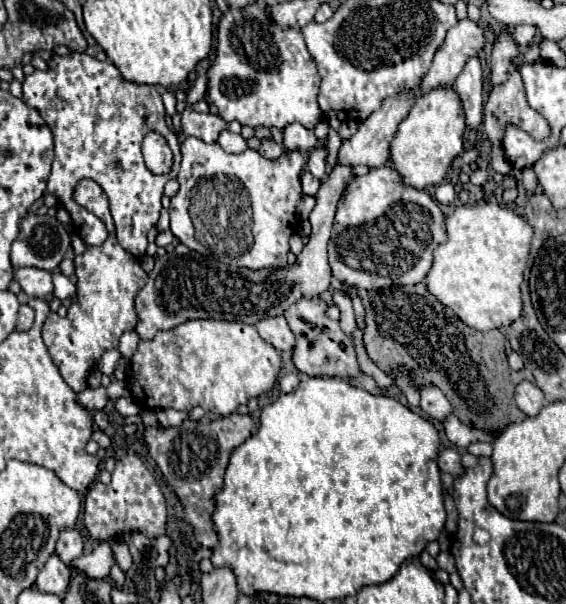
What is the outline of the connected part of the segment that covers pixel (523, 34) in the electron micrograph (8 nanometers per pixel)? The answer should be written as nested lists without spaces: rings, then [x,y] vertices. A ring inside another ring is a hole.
[[[516,25],[512,35],[514,35],[514,41],[518,43],[518,47],[526,49],[534,41],[534,33],[536,33],[534,25]]]

